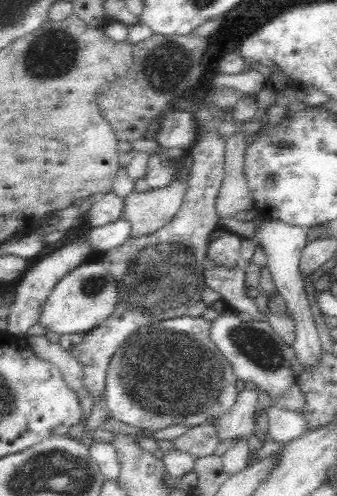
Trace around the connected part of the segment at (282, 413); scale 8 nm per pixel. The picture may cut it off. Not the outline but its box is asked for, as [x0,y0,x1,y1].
[263,405,308,441]

